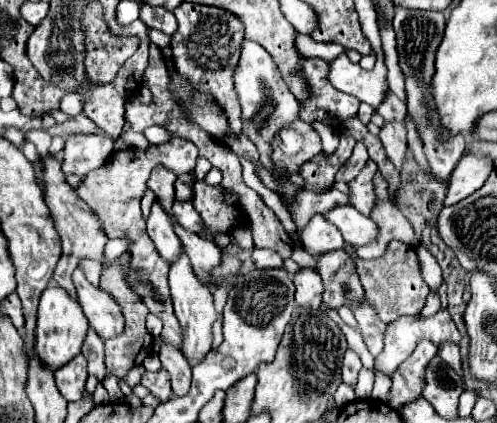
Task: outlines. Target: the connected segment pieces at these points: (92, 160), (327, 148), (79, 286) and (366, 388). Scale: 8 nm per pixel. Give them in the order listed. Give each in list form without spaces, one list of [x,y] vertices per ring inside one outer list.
[[[70,135],[62,155],[62,171],[66,175],[84,177],[92,169],[106,163],[106,155],[114,151],[114,139],[106,135]]]
[[[312,123],[312,127],[316,127],[316,131],[320,133],[322,151],[330,157],[338,149],[338,133],[330,131],[330,127],[324,127],[324,123]]]
[[[76,267],[76,271],[72,273],[72,283],[78,291],[78,301],[82,303],[82,309],[90,321],[90,327],[102,339],[122,333],[122,327],[124,327],[122,313],[118,311],[118,305],[114,303],[114,299],[110,299],[110,295],[106,295],[98,287],[92,287],[80,267]]]
[[[360,369],[358,375],[358,385],[356,385],[356,399],[370,399],[374,385],[374,373],[370,369]]]

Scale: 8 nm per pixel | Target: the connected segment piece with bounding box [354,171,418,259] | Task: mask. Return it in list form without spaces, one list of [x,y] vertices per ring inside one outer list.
[[[376,171],[372,181],[374,181],[376,203],[374,203],[374,209],[370,213],[370,219],[376,223],[378,235],[368,245],[362,245],[362,247],[354,249],[356,259],[382,257],[382,253],[386,251],[386,247],[388,247],[388,243],[392,239],[400,239],[400,241],[404,241],[408,245],[416,245],[418,243],[414,239],[414,229],[410,227],[410,221],[392,203],[392,197],[390,197],[390,191],[388,191],[388,183],[380,175],[380,171]]]

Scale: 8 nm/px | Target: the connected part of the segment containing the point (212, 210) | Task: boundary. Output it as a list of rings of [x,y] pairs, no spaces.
[[[195,183],[192,203],[206,226],[198,235],[206,239],[212,239],[212,233],[230,233],[238,225],[238,219],[242,218],[242,212],[238,207],[226,203],[221,185]]]

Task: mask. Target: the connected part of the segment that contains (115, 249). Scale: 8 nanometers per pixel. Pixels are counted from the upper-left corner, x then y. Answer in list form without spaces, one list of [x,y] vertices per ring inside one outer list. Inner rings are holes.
[[[112,239],[112,241],[108,241],[106,243],[106,255],[104,255],[104,263],[106,265],[110,265],[118,255],[122,255],[126,249],[128,249],[128,245],[130,245],[130,241],[126,241],[126,239]]]

